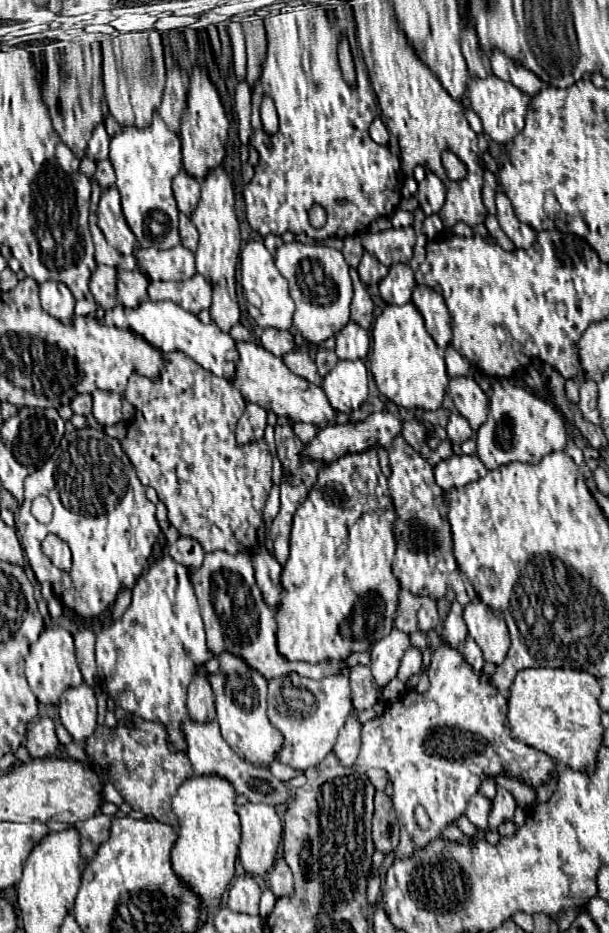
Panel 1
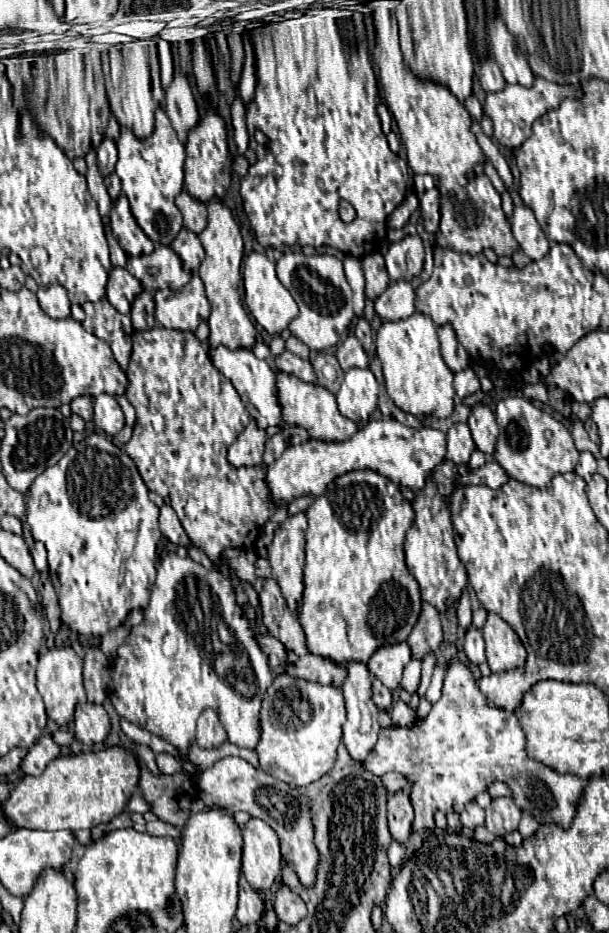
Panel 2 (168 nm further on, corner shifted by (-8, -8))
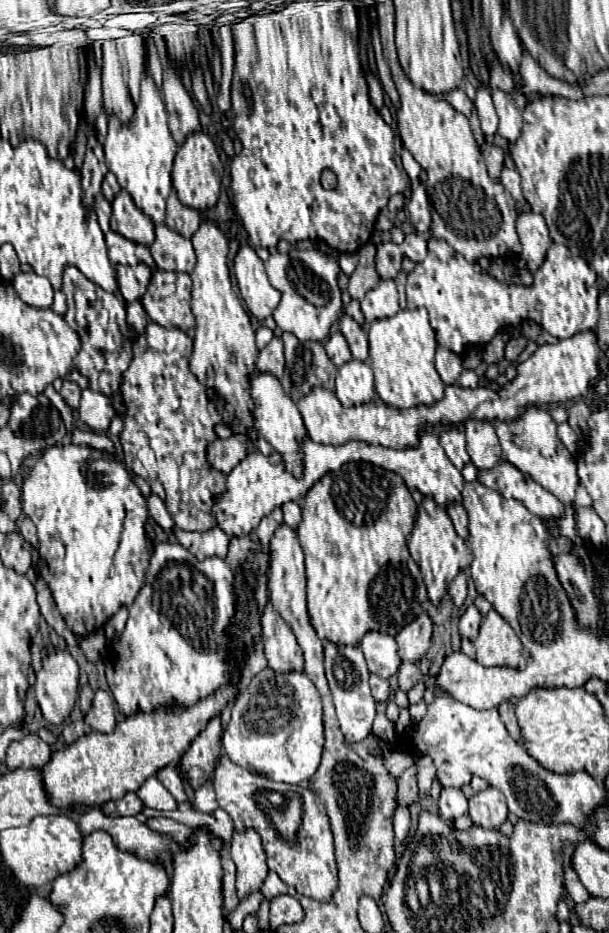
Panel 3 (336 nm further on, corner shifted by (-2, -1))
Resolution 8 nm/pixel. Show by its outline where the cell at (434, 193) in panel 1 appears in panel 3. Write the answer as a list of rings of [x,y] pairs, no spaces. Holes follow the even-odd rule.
[[[423,184],[412,190],[409,202],[407,202],[407,210],[409,210],[409,218],[417,234],[429,236],[429,226],[432,222],[431,204],[427,200],[427,192]]]

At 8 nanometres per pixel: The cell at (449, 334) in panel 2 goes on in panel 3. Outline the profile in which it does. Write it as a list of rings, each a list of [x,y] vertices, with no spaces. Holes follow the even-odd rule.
[[[437,348],[435,368],[437,368],[437,372],[445,384],[455,384],[459,374],[463,372],[463,362],[457,354],[447,352],[447,348]]]

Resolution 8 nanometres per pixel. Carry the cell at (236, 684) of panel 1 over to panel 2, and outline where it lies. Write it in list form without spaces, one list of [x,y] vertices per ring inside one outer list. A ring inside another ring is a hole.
[[[169,553],[157,569],[157,581],[151,589],[145,619],[131,629],[125,643],[117,649],[117,657],[111,665],[109,689],[117,713],[133,725],[143,727],[171,743],[179,751],[177,759],[183,763],[183,769],[191,775],[197,775],[201,769],[189,761],[188,748],[195,743],[197,717],[207,707],[217,711],[233,745],[253,749],[261,741],[259,709],[267,687],[273,683],[273,673],[269,671],[265,653],[253,639],[253,631],[249,631],[249,623],[241,619],[243,605],[245,593],[235,579],[225,579],[225,575],[205,569],[189,557],[181,559],[175,553]]]

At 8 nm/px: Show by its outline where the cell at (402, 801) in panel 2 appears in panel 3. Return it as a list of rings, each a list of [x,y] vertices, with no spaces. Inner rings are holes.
[[[413,764],[411,768],[407,768],[407,770],[399,776],[397,802],[399,802],[399,804],[411,804],[413,800],[417,800],[417,796],[419,796],[419,788],[417,788],[417,766]]]

